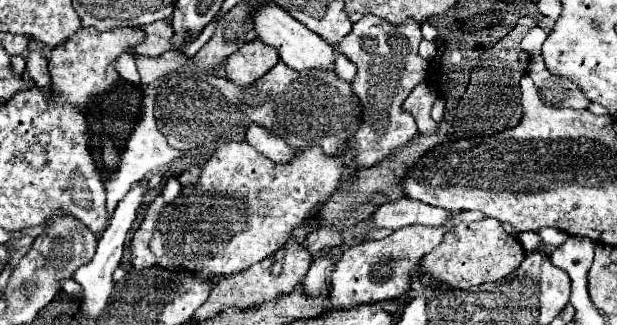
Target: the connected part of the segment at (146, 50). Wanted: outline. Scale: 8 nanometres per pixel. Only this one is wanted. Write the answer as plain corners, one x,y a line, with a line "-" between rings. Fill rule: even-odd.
157,20
149,26
141,26
141,30
145,32
145,40
133,48
129,48
129,54
143,54
143,56
159,56
167,50
175,50
175,46
171,44
173,38
173,26
169,20

